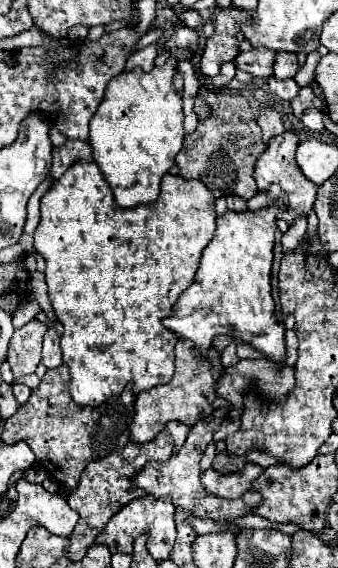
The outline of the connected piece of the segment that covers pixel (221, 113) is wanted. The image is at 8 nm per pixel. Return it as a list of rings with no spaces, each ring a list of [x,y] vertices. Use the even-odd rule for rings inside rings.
[[[200,88],[198,96],[210,106],[212,116],[200,120],[198,128],[186,134],[184,146],[176,156],[180,176],[202,180],[216,198],[232,194],[250,200],[258,192],[254,184],[254,164],[266,146],[248,100],[242,94],[230,94],[226,90],[212,92],[206,88]]]

